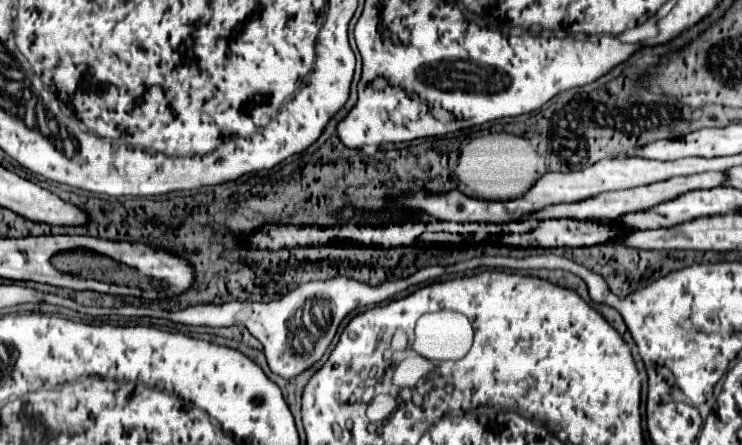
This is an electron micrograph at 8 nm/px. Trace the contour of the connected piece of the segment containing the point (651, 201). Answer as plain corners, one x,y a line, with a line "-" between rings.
703,172
703,174
691,174
691,176
677,176
677,178
669,178
665,182
655,182
655,184
647,184
647,186
637,186
637,188
629,188
629,190
617,190
617,192
603,192
599,196
581,200
581,202
571,202
571,204
553,204
553,206
545,206
545,210
537,210
537,214
527,214
523,216
523,220
529,218
537,218
537,220
545,220
545,218
577,218
577,220
589,220
589,218
599,218
599,222
607,222
613,218
619,218
621,214
627,212
641,212
641,210
649,210
655,204
673,200
689,190
701,190
701,188
715,188
715,186
723,186
725,184
725,174
723,172

